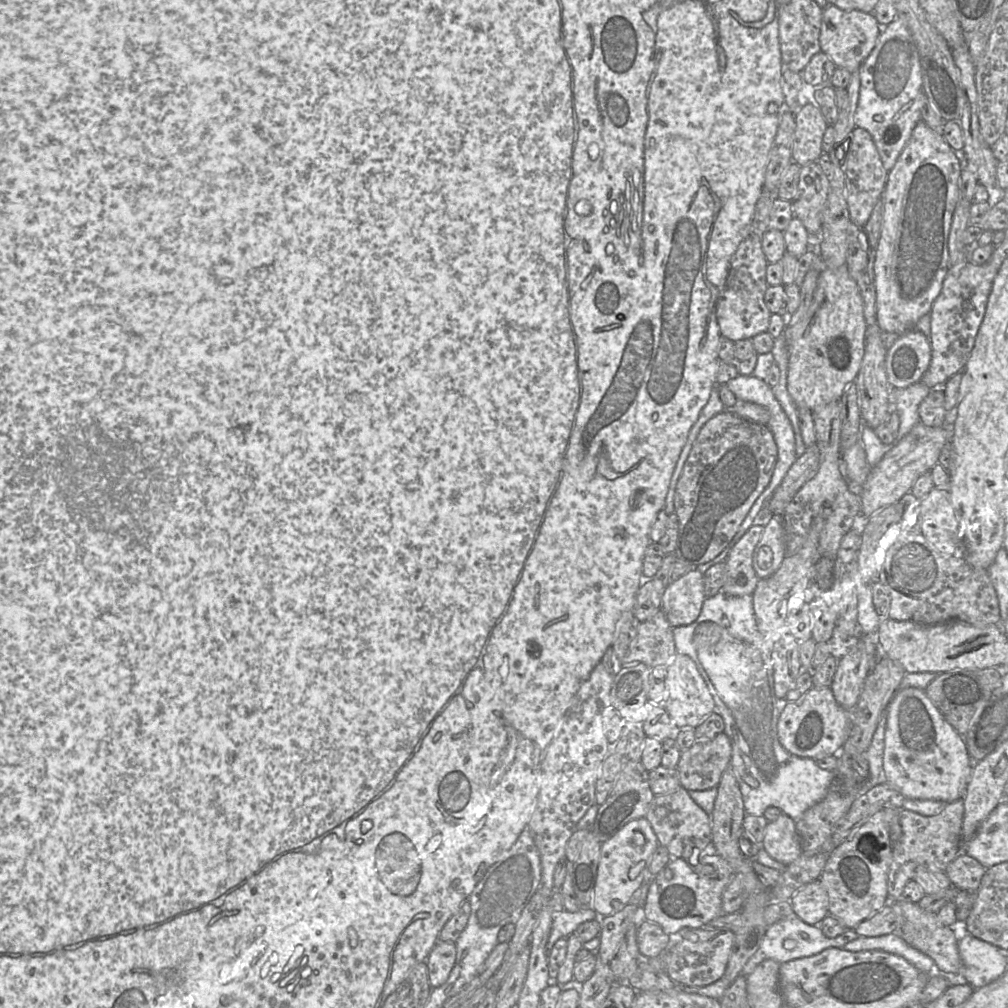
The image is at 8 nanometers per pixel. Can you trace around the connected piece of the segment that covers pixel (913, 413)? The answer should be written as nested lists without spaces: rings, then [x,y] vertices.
[[[922,382],[907,388],[890,388],[891,411],[897,411],[898,413],[899,435],[901,438],[920,422],[919,405],[931,390]]]

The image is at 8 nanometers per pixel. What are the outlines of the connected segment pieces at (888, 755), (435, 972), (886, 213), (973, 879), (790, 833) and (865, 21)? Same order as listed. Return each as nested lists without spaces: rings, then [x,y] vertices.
[[[908,687],[896,691],[886,709],[885,782],[904,798],[952,802],[962,799],[971,776],[972,760],[963,737],[945,720],[924,690]]]
[[[437,940],[426,958],[431,989],[446,982],[455,964],[455,943]]]
[[[924,121],[914,127],[911,137],[888,172],[881,201],[883,205],[881,232],[875,252],[874,275],[876,286],[877,324],[883,332],[902,335],[916,330],[918,320],[930,314],[939,296],[950,267],[948,238],[952,217],[960,197],[961,166],[942,134],[935,132]]]
[[[960,853],[949,865],[945,873],[957,889],[975,894],[986,868],[973,857]]]
[[[786,814],[769,821],[764,829],[762,848],[775,860],[788,866],[802,854],[795,820]]]
[[[834,5],[823,8],[820,29],[820,46],[833,61],[836,67],[848,70],[850,73],[859,70],[863,61],[873,50],[879,35],[879,24],[872,13],[859,10],[846,11]]]

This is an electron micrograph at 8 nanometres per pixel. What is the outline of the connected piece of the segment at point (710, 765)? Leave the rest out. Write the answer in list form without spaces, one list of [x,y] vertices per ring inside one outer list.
[[[723,731],[708,738],[694,738],[680,751],[675,768],[680,785],[686,790],[703,790],[716,785],[730,757],[730,743]]]

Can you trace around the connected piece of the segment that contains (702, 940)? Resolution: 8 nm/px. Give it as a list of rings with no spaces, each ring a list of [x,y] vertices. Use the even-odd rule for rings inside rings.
[[[684,928],[671,936],[671,944],[665,949],[665,971],[677,984],[684,986],[707,986],[721,979],[725,973],[735,933],[728,929]]]

